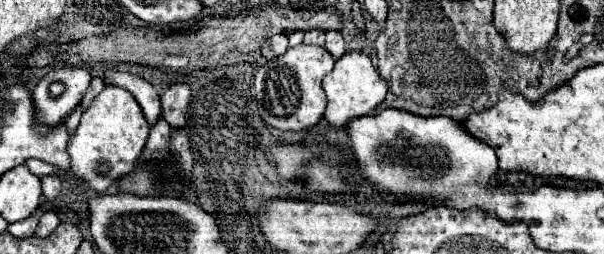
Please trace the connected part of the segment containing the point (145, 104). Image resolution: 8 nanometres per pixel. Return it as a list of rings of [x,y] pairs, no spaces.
[[[106,70],[104,80],[108,84],[120,86],[120,88],[132,92],[132,96],[138,100],[140,108],[144,110],[148,124],[154,124],[158,120],[158,116],[160,116],[160,96],[150,82],[146,82],[140,76],[134,76],[134,74],[128,74],[128,72],[116,72],[116,70]]]

